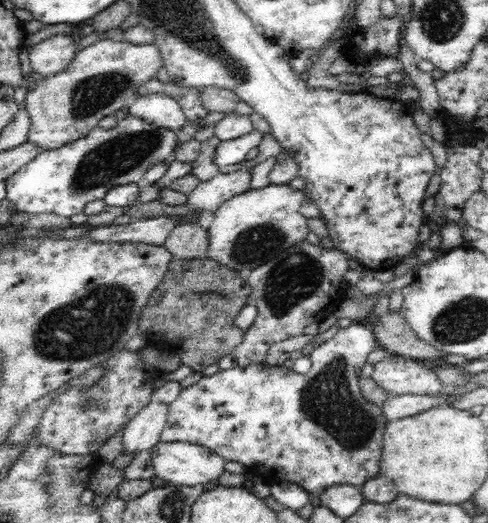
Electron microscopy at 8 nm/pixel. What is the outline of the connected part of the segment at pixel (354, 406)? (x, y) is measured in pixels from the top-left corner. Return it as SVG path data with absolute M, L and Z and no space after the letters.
M365 322L352 323L346 328L339 328L334 337L314 347L313 351L308 355L311 361L311 369L305 374L298 374L292 368L286 368L283 365L272 366L266 363L259 363L250 364L246 367L220 370L211 376L204 375L193 385L182 388L179 391L178 397L172 403L168 404L168 415L164 429L160 435L160 441L178 441L201 445L221 455L227 462L238 461L238 463L246 466L248 471L252 471L268 485L272 486L278 482L288 481L304 488L310 496L316 496L318 498L322 496L325 490L328 490L334 485L362 487L370 479L379 475L383 452L384 427L387 423L386 416L380 410L380 406L368 401L362 395L362 390L360 390L360 384L358 383L361 377L360 371L366 365L366 358L377 345L375 333L369 325L365 324Z

